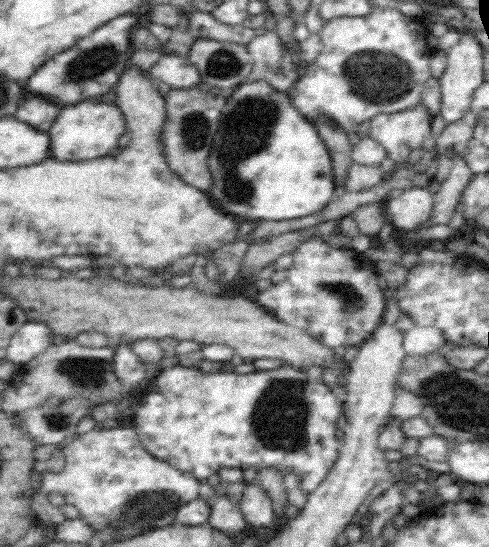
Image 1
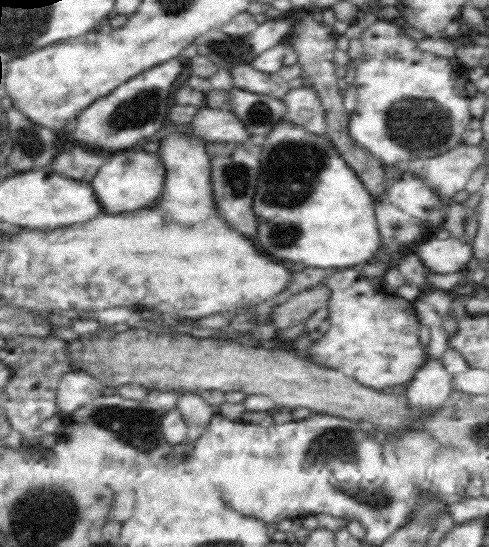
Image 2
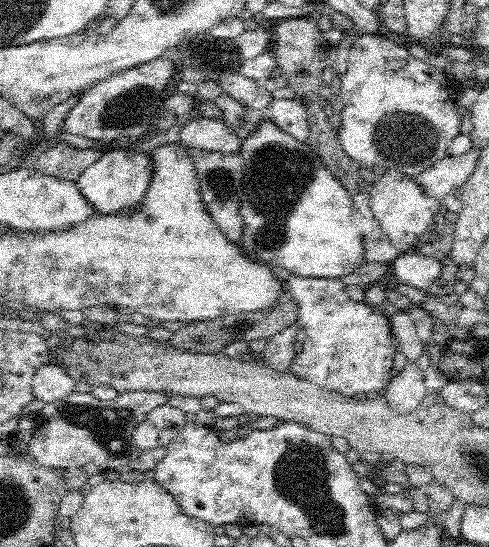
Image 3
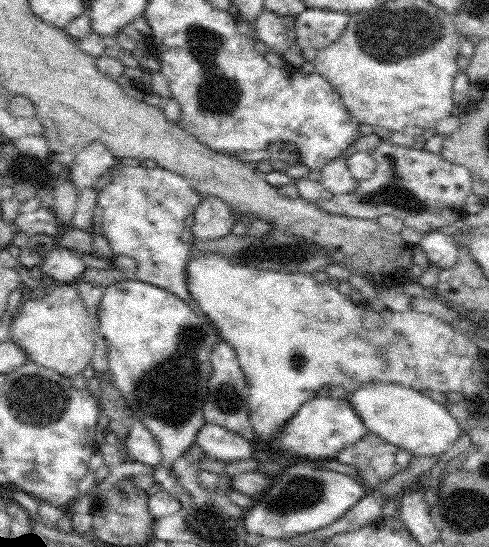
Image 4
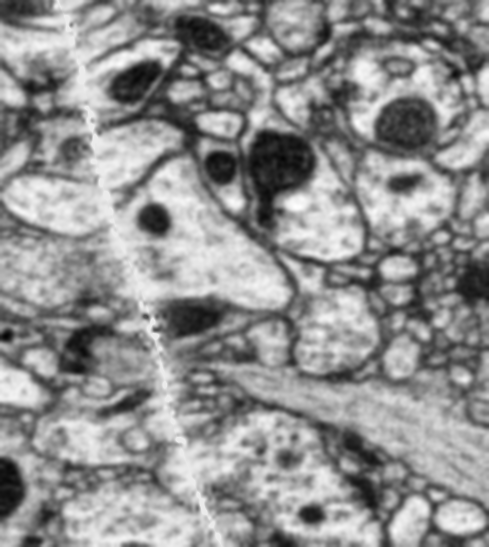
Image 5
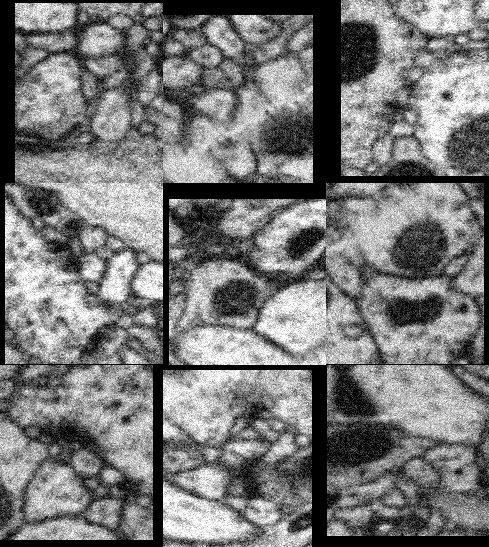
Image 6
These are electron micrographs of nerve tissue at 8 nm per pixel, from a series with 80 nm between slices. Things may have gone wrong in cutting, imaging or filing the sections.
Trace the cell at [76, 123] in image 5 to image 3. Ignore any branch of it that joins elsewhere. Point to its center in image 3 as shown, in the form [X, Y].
[63, 162]

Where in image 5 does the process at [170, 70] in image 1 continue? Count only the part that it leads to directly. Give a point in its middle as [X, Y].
[222, 125]

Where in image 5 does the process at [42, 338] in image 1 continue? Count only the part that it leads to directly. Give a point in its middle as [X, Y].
[42, 360]

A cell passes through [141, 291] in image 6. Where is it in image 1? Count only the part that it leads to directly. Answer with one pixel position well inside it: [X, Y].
[475, 463]

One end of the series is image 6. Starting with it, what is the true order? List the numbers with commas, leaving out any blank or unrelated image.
6, 5, 4, 3, 2, 1

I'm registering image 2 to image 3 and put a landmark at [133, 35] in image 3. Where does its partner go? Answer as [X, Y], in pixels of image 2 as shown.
[145, 33]

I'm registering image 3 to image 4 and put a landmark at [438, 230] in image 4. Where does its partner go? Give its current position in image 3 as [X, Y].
[57, 397]

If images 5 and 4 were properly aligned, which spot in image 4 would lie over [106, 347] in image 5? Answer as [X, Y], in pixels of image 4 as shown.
[374, 261]

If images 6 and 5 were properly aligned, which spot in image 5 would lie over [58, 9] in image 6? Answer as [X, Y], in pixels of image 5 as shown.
[351, 239]

